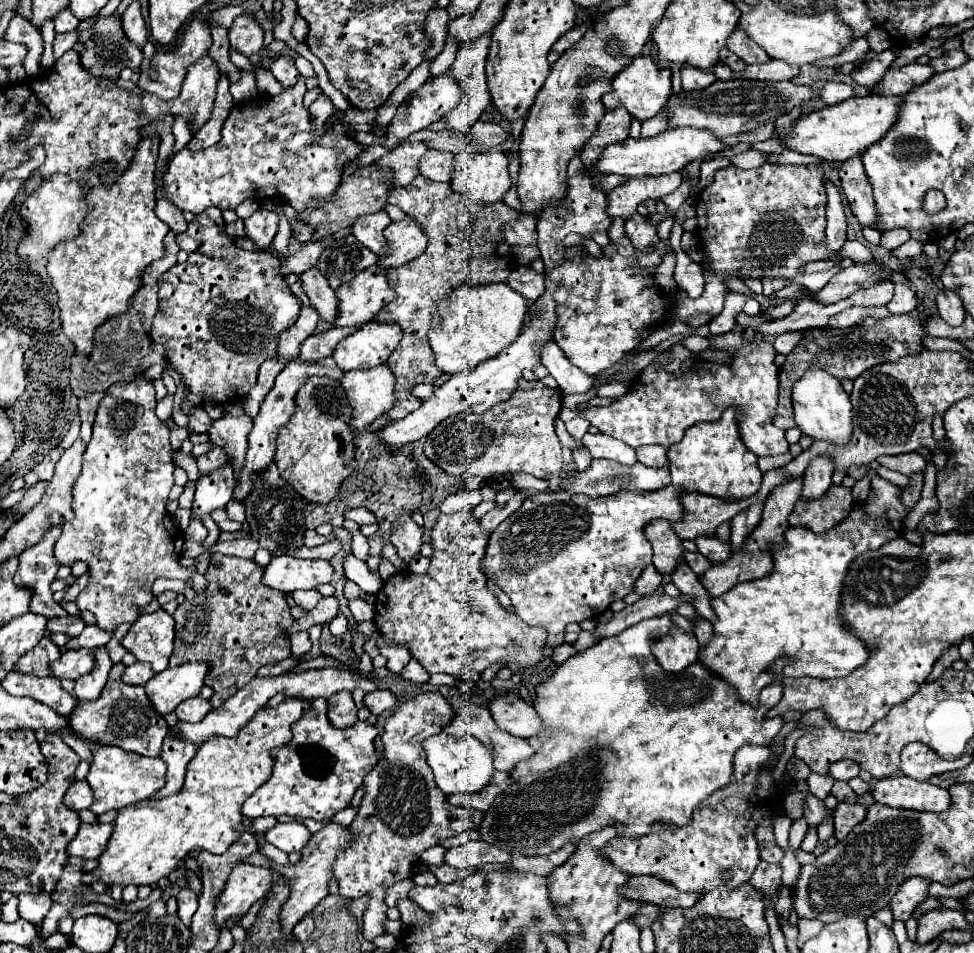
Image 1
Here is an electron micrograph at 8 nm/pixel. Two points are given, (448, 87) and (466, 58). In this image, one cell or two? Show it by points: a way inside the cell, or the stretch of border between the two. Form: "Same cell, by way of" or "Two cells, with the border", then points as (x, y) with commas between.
Two cells, with the border (443, 119), (445, 115), (448, 115), (457, 107), (462, 99), (462, 87), (454, 76), (452, 68)

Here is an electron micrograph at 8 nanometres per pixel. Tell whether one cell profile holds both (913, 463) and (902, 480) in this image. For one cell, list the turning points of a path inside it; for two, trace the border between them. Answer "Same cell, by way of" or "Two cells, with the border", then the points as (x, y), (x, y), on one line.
Two cells, with the border (881, 465), (887, 469), (891, 469), (903, 475), (909, 476), (910, 478)

